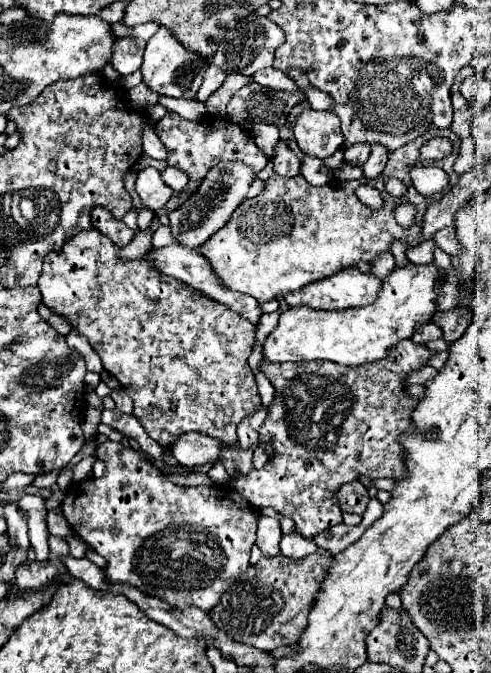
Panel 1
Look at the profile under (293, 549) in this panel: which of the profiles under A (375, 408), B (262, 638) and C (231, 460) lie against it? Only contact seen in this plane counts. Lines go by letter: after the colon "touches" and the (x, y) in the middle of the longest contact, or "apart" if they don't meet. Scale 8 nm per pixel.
A: touches (303, 536)
B: touches (298, 558)
C: apart

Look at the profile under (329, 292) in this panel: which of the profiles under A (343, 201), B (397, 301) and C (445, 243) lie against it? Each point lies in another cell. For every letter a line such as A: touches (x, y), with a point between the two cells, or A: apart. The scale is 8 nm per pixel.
A: touches (317, 281)
B: touches (339, 308)
C: apart

